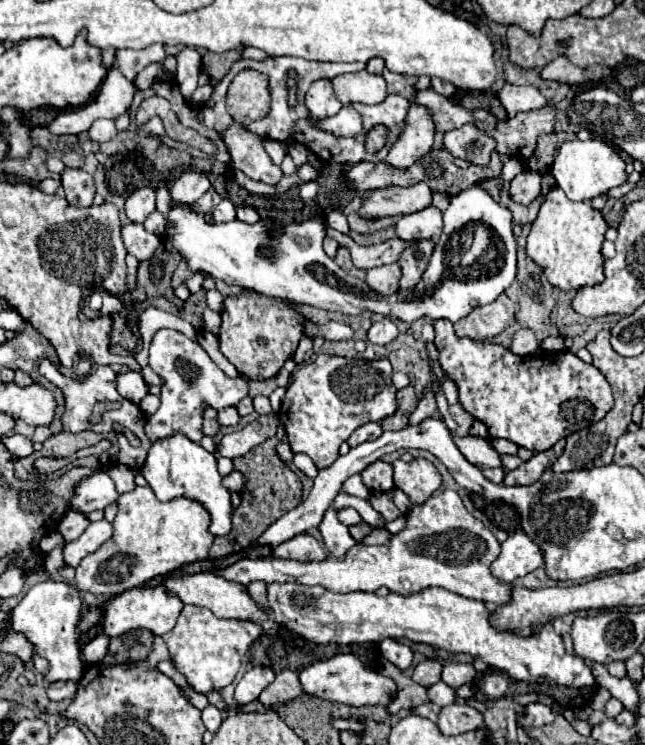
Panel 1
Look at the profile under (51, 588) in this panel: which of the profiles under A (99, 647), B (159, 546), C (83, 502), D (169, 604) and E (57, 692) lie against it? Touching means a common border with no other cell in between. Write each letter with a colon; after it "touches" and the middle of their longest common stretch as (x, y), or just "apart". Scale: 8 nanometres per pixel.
A: touches (82, 658)
B: touches (76, 588)
C: apart
D: touches (79, 619)
E: touches (64, 680)

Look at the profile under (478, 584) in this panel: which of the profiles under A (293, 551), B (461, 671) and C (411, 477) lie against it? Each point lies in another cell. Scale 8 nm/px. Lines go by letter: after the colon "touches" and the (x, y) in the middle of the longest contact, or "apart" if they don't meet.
A: touches (298, 560)
B: apart
C: touches (428, 498)

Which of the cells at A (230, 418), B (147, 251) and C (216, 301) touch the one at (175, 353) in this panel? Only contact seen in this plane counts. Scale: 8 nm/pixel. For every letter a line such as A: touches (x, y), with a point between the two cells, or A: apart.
A: touches (226, 406)
B: apart
C: apart

